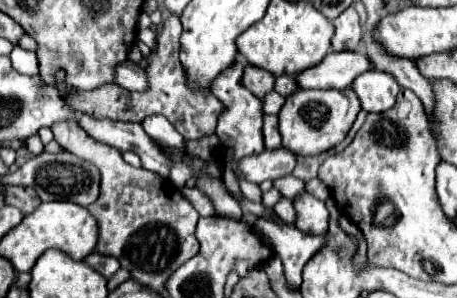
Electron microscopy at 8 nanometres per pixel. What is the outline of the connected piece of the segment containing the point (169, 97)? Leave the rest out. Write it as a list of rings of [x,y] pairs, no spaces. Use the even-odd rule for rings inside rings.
[[[171,16],[163,24],[163,32],[159,34],[157,50],[149,56],[147,78],[149,90],[145,92],[129,92],[119,86],[101,86],[99,90],[87,94],[69,94],[63,96],[73,110],[91,114],[95,118],[111,118],[121,122],[141,122],[145,116],[163,114],[185,140],[199,140],[215,132],[215,122],[223,112],[223,104],[209,92],[209,90],[191,90],[185,84],[185,74],[179,64],[179,36],[181,36],[181,22],[177,16]]]

